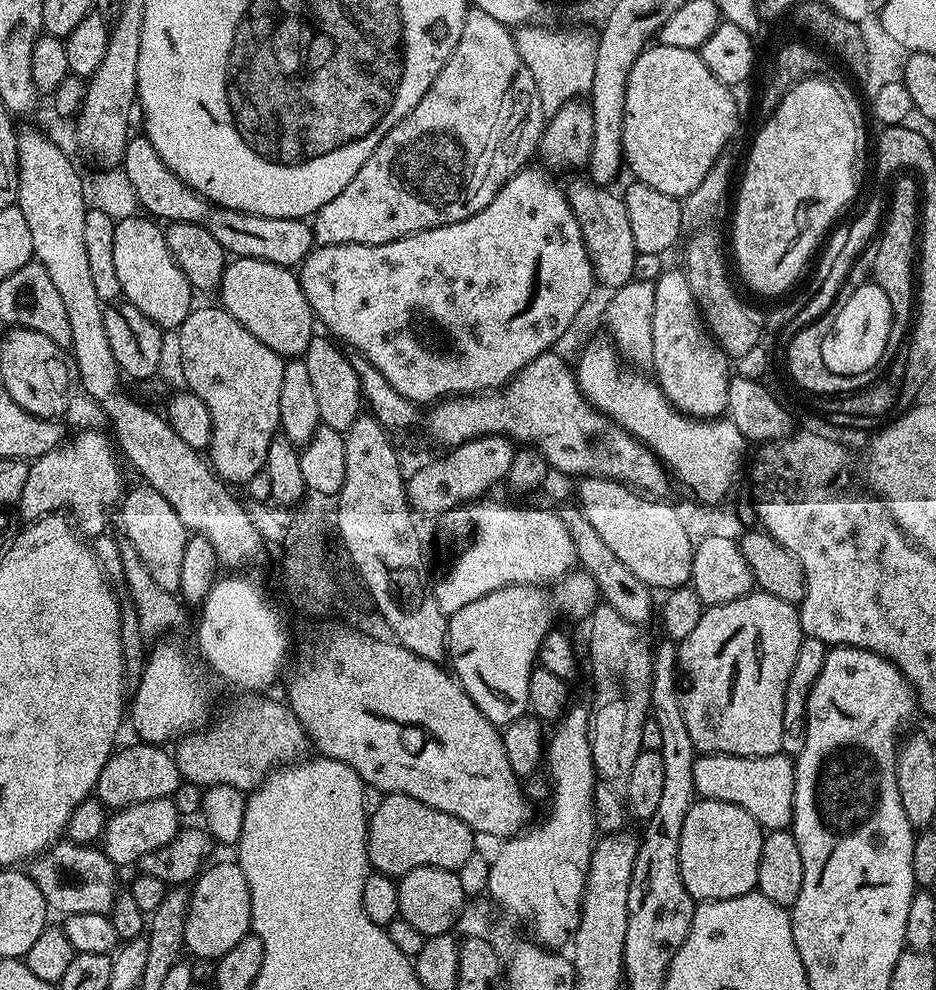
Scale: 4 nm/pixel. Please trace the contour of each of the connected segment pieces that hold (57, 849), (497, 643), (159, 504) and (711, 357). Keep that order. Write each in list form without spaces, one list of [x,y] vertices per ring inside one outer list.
[[[64,838],[59,842],[52,845],[51,848],[46,852],[41,852],[35,860],[31,861],[30,864],[30,875],[32,881],[38,886],[38,890],[42,890],[42,898],[46,898],[49,909],[53,913],[60,912],[64,916],[69,916],[70,914],[108,914],[113,911],[116,899],[118,897],[118,889],[116,890],[116,872],[118,872],[117,865],[110,862],[110,858],[99,848],[91,844],[75,844],[74,841]]]
[[[573,570],[567,576],[556,581],[554,587],[551,589],[552,600],[547,596],[543,587],[532,588],[528,584],[515,584],[514,586],[506,586],[502,590],[494,590],[490,594],[486,594],[482,598],[476,599],[474,602],[469,602],[468,605],[462,606],[462,610],[458,610],[455,614],[448,617],[448,646],[446,649],[446,660],[450,665],[451,671],[454,673],[457,680],[464,688],[464,693],[472,699],[474,706],[478,706],[478,710],[482,710],[482,714],[486,714],[486,718],[491,724],[503,726],[514,722],[518,717],[525,715],[529,711],[528,706],[528,686],[530,684],[530,674],[532,669],[537,667],[538,661],[536,655],[538,654],[538,646],[542,642],[542,638],[546,633],[553,631],[556,620],[556,612],[561,612],[564,616],[583,616],[587,617],[592,609],[598,603],[598,593],[596,590],[596,583],[594,578],[590,578],[590,574],[586,574],[582,570]]]
[[[147,486],[139,487],[129,487],[123,493],[122,503],[118,508],[120,524],[124,527],[123,539],[128,540],[134,546],[134,550],[138,550],[146,570],[150,570],[154,582],[158,582],[162,590],[179,593],[182,582],[182,557],[190,535],[188,527],[184,525],[182,518],[178,518],[174,506],[170,506],[170,502],[166,502],[166,498],[158,494],[158,490]]]
[[[669,267],[667,270],[661,272],[659,278],[656,279],[654,290],[654,322],[652,323],[652,337],[654,338],[654,350],[652,351],[652,362],[650,365],[651,371],[654,370],[654,379],[657,384],[660,385],[662,394],[668,399],[669,402],[679,412],[683,412],[685,415],[691,418],[716,418],[721,415],[726,409],[726,390],[728,389],[728,381],[730,379],[730,360],[729,357],[724,355],[724,352],[715,340],[712,339],[712,334],[709,332],[708,327],[704,325],[704,317],[700,314],[700,307],[696,305],[696,299],[694,294],[690,290],[688,280],[683,274],[683,271],[679,267]]]

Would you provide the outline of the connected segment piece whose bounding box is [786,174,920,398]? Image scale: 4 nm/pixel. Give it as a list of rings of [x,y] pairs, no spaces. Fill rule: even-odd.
[[[904,174],[900,177],[902,178],[897,182],[896,189],[892,192],[892,202],[890,198],[878,235],[853,262],[848,277],[845,278],[841,289],[838,290],[836,303],[832,304],[828,312],[822,314],[816,321],[812,321],[804,329],[798,330],[786,345],[788,372],[792,375],[793,382],[802,391],[813,392],[816,398],[836,395],[832,388],[824,388],[824,372],[820,372],[820,360],[822,359],[820,336],[826,338],[832,325],[832,318],[838,314],[838,310],[842,306],[846,306],[846,298],[850,298],[850,294],[854,294],[854,290],[858,290],[858,286],[871,281],[871,283],[882,286],[882,290],[886,290],[886,298],[890,298],[892,325],[890,326],[890,338],[886,338],[888,356],[896,360],[901,355],[902,345],[909,335],[910,325],[913,323],[914,317],[914,261],[917,259],[918,251],[920,193],[917,181],[911,175]]]

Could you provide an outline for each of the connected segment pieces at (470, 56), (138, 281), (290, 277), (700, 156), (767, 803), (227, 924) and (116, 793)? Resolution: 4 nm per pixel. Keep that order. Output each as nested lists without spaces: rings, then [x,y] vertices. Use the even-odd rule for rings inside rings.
[[[469,7],[458,46],[454,46],[430,90],[422,94],[422,102],[378,142],[374,154],[362,162],[362,170],[350,178],[346,190],[314,213],[311,226],[315,243],[385,244],[478,214],[478,210],[490,206],[501,186],[531,161],[528,159],[537,151],[545,123],[534,78],[519,56],[509,25],[498,22],[486,10]]]
[[[144,214],[139,215],[119,217],[114,226],[114,271],[118,273],[120,295],[139,312],[146,314],[146,318],[150,318],[150,322],[157,324],[160,329],[179,329],[180,324],[192,313],[194,307],[192,283],[186,278],[186,274],[182,274],[182,270],[174,262],[170,248],[166,246],[164,228],[155,219]]]
[[[232,258],[224,265],[218,289],[219,303],[258,342],[266,342],[281,358],[300,358],[314,335],[312,307],[306,302],[297,273],[254,258]]]
[[[659,42],[645,47],[628,75],[624,102],[624,159],[636,175],[633,177],[641,184],[654,186],[654,190],[677,198],[698,190],[698,182],[706,178],[706,170],[714,166],[716,159],[727,149],[724,147],[728,139],[736,132],[736,100],[732,92],[729,85],[718,82],[718,78],[706,70],[706,62],[702,62],[697,49],[666,46]]]
[[[778,751],[772,756],[727,756],[721,752],[697,755],[694,762],[694,790],[702,800],[721,800],[734,806],[742,806],[765,830],[784,830],[791,825],[794,806],[794,774],[796,766],[793,757]]]
[[[209,863],[196,877],[190,888],[184,947],[193,957],[201,956],[211,960],[234,950],[242,938],[249,935],[252,927],[250,910],[250,886],[246,886],[246,874],[242,874],[239,864]]]
[[[143,742],[135,743],[129,748],[121,747],[113,751],[106,766],[102,766],[102,774],[98,774],[94,796],[95,799],[102,801],[105,809],[119,810],[134,806],[138,802],[166,800],[175,797],[176,791],[182,786],[180,771],[173,753],[167,747]]]

